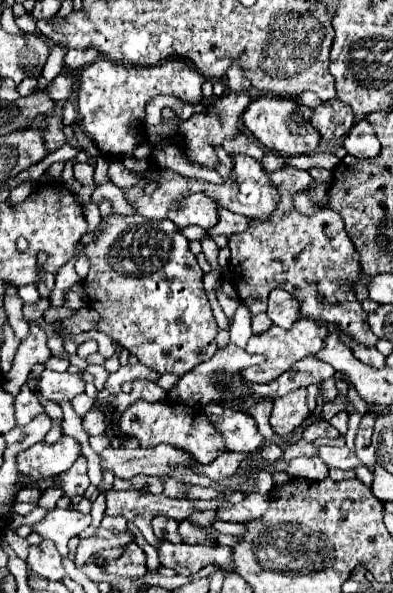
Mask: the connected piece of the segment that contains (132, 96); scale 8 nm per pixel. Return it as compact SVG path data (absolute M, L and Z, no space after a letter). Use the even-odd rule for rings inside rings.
M98 59L80 75L78 117L82 117L82 127L90 133L92 141L104 155L112 159L118 155L132 155L132 149L138 145L134 133L144 125L144 105L158 93L174 95L192 105L200 103L204 81L206 77L184 61L168 61L154 67L128 67L108 59Z

